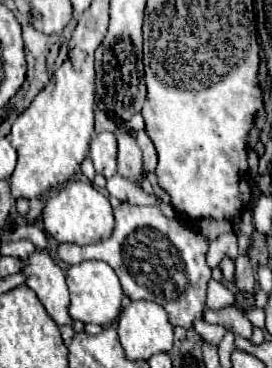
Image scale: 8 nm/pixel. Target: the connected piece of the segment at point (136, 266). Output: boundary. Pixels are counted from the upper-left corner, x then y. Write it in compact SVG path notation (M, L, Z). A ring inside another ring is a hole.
M119 203L115 207L115 231L107 241L85 247L61 243L57 257L69 265L89 259L109 263L121 281L125 295L131 299L155 301L165 307L173 325L191 327L195 319L203 317L205 309L205 291L207 281L211 279L211 269L205 261L207 247L201 233L183 225L179 219L167 219L159 207Z

